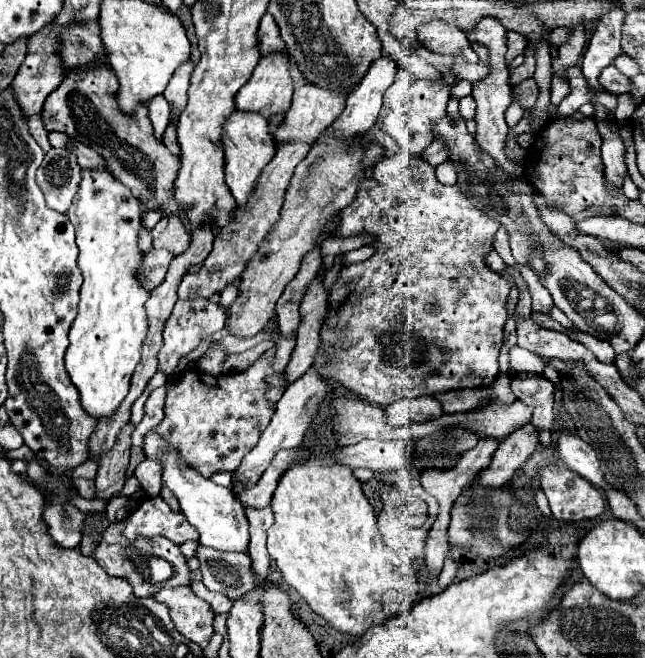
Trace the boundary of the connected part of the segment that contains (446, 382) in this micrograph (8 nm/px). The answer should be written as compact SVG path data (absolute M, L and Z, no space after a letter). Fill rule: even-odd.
M400 69L394 85L386 91L383 96L382 108L376 120L376 127L380 131L386 131L396 143L398 143L398 153L394 157L382 157L382 180L378 183L372 177L366 177L362 181L362 185L358 187L358 195L356 201L352 205L348 205L346 209L342 209L340 213L340 225L338 229L330 235L330 237L350 237L350 235L374 235L374 241L368 243L370 247L376 249L376 253L362 261L362 263L354 263L348 267L342 267L338 273L338 281L334 283L334 287L328 291L328 317L324 321L324 327L320 331L320 339L324 343L320 355L314 359L314 365L320 369L320 375L332 381L342 383L344 387L352 389L354 393L362 395L364 399L376 403L376 405L390 405L394 401L400 401L404 397L416 397L416 395L438 395L444 391L452 391L452 389L464 389L464 387L488 387L492 385L492 381L498 377L500 369L498 369L498 353L502 347L502 337L504 337L504 323L506 323L506 299L510 293L508 283L496 275L488 265L486 265L486 255L494 249L492 247L492 237L496 235L500 223L494 221L492 217L488 217L482 209L478 209L476 205L472 205L472 201L460 191L458 185L444 185L436 179L434 175L434 167L422 157L424 147L428 147L434 141L434 131L432 127L446 115L446 105L450 99L450 87L446 83L434 83L434 81L414 81L414 77L410 75L410 71ZM344 315L364 315L364 319L342 319Z

